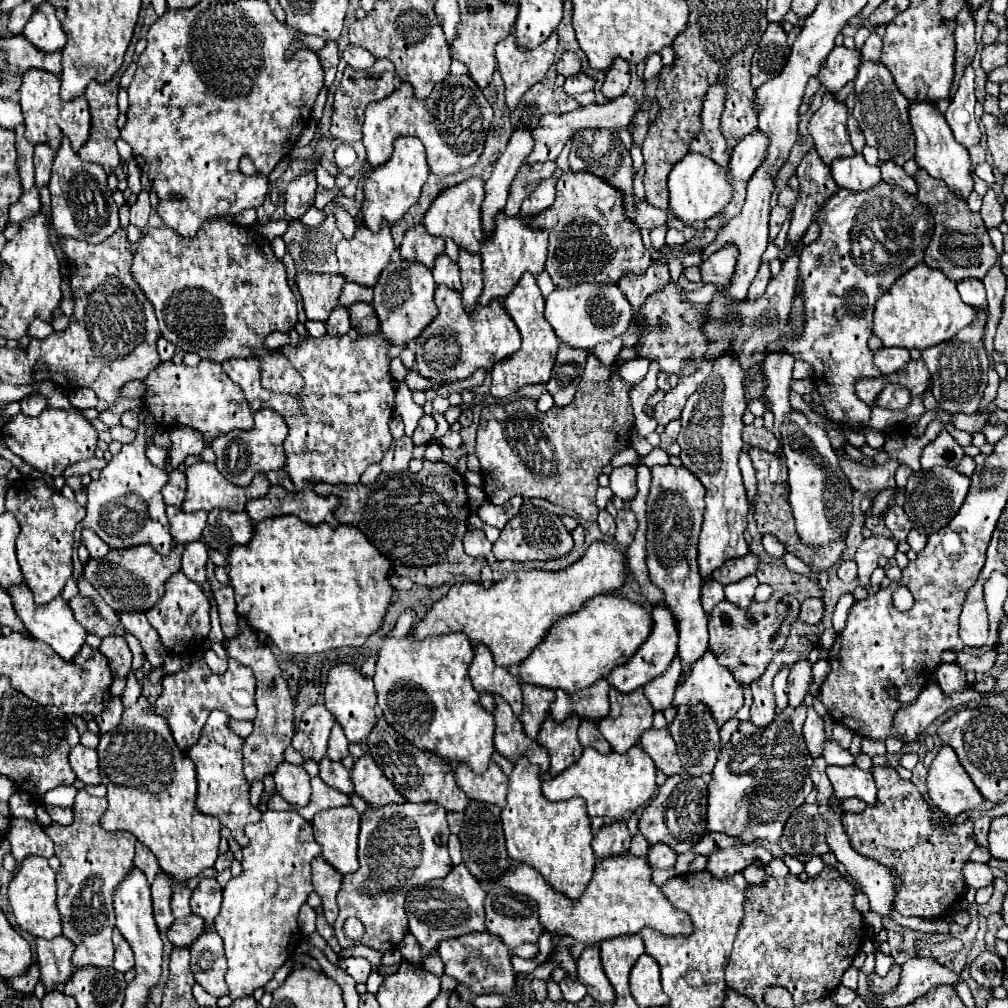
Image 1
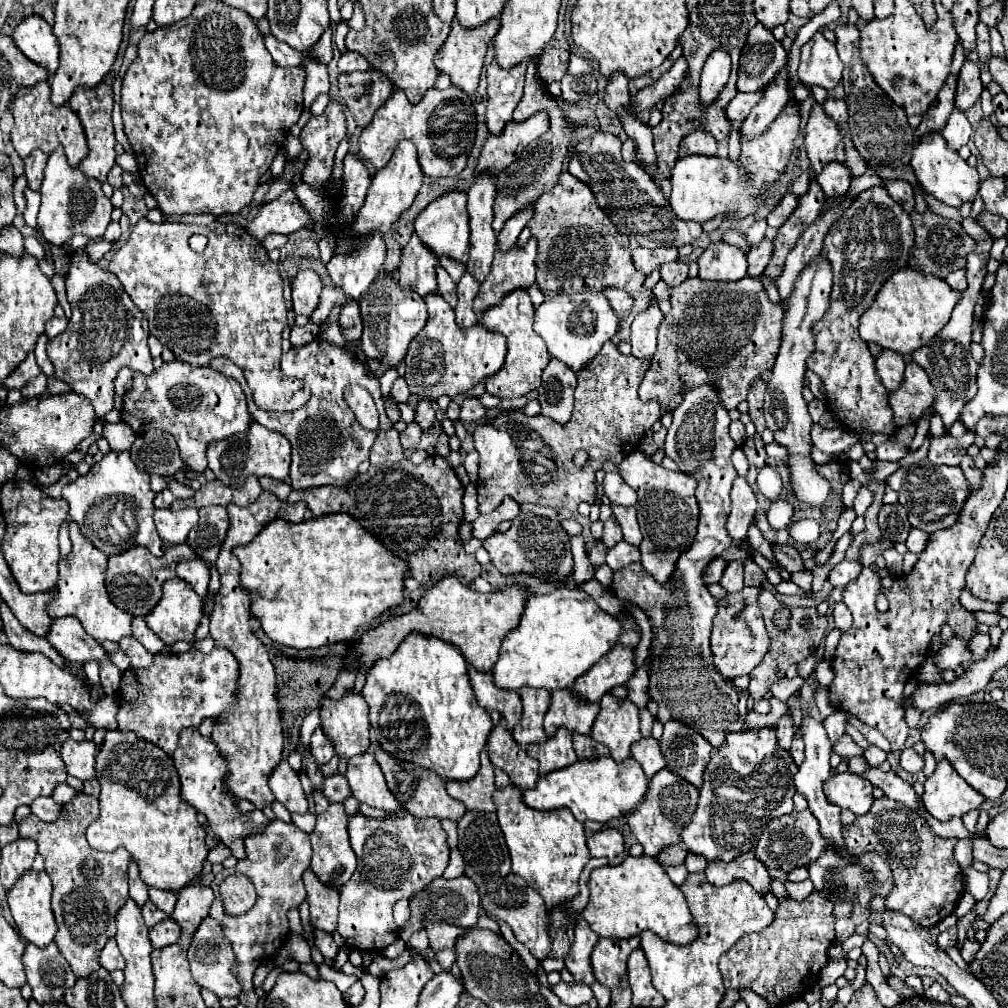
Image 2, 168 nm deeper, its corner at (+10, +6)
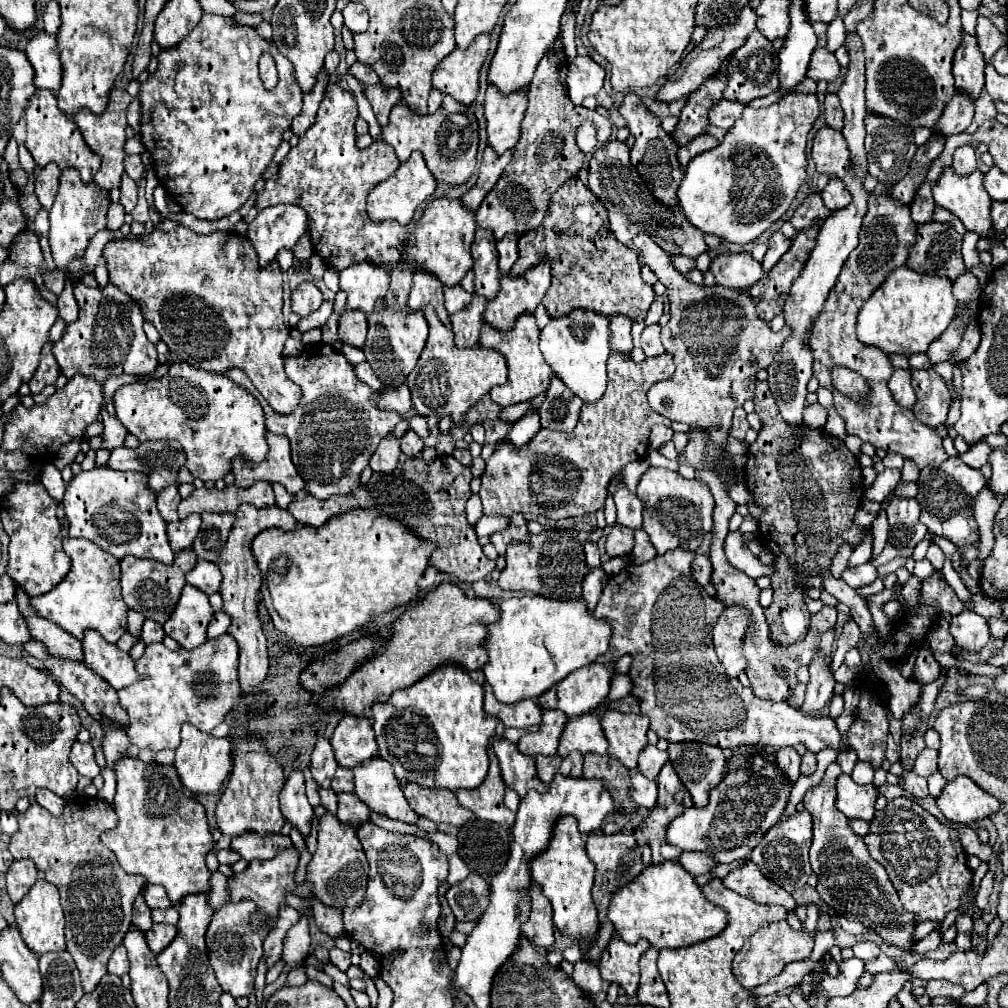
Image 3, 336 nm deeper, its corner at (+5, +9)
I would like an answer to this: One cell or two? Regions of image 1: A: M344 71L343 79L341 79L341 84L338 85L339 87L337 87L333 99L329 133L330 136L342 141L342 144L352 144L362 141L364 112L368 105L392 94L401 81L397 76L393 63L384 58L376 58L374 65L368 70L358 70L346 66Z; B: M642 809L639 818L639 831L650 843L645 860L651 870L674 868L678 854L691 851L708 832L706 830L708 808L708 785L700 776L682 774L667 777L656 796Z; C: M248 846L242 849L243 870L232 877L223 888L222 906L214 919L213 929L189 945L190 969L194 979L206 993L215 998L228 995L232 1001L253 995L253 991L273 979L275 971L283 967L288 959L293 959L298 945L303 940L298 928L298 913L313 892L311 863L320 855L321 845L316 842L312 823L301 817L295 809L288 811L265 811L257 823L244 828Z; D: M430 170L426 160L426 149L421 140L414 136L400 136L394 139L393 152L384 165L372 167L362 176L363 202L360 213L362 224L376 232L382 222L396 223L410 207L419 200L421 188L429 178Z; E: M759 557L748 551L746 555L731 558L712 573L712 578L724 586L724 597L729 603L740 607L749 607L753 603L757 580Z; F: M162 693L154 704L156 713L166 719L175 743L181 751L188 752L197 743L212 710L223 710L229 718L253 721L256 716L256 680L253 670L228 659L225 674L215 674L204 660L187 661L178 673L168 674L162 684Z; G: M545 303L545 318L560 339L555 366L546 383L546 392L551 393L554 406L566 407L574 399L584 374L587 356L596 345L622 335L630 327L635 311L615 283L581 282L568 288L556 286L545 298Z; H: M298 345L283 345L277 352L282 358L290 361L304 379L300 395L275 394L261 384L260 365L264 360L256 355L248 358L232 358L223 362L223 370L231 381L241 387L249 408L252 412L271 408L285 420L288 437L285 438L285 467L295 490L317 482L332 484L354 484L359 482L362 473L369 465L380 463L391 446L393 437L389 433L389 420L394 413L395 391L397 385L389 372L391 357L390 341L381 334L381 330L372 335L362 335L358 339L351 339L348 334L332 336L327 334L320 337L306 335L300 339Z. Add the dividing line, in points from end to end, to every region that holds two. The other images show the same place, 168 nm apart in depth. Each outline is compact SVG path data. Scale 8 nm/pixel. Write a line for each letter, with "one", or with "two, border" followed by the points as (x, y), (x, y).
A: one
B: two, border (650, 844), (657, 841), (664, 842), (678, 853)
C: two, border (212, 929), (218, 934), (223, 945), (226, 960), (226, 971), (223, 977), (228, 994)
D: one
E: two, border (755, 575), (749, 574), (739, 580), (723, 585)
F: one
G: two, border (560, 342), (563, 341), (567, 345), (585, 349), (589, 352)
H: one

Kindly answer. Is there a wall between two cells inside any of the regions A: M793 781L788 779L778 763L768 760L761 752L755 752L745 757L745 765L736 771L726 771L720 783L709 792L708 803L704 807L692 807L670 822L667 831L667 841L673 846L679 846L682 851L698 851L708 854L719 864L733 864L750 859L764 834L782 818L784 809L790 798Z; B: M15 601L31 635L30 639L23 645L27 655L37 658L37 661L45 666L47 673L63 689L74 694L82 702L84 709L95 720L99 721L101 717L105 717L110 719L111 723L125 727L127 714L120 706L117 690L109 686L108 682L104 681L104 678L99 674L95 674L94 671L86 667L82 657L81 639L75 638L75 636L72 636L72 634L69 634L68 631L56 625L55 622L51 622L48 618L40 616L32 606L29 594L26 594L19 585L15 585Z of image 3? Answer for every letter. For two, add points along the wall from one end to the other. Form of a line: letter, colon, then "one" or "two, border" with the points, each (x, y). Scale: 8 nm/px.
A: one
B: two, border (30, 637), (41, 641), (53, 654), (82, 661)

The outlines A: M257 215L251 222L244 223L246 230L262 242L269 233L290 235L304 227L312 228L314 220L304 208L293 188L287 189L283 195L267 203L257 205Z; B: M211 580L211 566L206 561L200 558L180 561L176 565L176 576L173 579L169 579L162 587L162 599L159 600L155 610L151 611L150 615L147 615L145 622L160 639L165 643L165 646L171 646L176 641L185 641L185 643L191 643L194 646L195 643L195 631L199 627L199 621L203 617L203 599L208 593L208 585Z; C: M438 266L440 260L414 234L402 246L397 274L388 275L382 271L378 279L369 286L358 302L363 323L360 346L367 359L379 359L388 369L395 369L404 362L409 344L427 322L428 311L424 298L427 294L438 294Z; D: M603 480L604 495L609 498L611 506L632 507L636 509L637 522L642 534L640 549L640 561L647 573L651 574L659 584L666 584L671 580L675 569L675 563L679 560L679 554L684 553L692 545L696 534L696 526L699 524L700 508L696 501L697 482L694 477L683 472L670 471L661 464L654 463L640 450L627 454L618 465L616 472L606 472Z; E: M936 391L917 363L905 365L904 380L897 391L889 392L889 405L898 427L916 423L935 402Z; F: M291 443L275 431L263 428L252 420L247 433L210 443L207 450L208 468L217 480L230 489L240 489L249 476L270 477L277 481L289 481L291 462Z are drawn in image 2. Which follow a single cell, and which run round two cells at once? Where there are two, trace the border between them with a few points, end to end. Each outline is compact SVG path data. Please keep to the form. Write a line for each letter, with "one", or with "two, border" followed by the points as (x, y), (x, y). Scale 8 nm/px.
A: one
B: two, border (175, 576), (184, 580), (203, 598)
C: two, border (397, 274), (397, 281), (400, 284), (424, 297)
D: two, border (617, 470), (618, 474), (637, 495), (634, 506)
E: one
F: one

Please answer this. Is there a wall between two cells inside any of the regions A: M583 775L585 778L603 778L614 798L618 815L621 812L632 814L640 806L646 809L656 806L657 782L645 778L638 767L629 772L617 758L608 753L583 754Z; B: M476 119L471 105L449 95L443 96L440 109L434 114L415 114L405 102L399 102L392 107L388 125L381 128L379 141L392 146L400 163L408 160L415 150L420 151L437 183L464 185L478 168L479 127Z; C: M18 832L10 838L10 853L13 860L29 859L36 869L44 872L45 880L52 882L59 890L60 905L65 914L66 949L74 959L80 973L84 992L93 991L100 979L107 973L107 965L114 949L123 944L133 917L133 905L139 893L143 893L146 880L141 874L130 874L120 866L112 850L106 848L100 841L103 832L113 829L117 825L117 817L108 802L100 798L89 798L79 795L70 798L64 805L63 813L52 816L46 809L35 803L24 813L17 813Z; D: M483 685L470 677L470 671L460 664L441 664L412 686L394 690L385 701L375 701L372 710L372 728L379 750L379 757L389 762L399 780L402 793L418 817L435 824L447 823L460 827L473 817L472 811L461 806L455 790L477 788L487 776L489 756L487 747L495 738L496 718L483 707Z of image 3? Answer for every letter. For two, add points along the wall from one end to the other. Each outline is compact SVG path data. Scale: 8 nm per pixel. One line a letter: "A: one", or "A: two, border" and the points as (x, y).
A: two, border (630, 772), (628, 774), (627, 795), (637, 807)
B: one
C: one
D: two, border (401, 785), (418, 782), (427, 787), (446, 787), (454, 791)

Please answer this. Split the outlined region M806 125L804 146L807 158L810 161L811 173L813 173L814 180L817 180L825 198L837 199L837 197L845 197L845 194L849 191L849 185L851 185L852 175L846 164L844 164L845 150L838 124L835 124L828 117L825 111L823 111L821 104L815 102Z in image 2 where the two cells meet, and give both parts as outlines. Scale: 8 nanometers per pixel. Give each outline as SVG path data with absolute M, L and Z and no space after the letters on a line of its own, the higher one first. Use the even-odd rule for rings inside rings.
M815 102L805 127L805 150L810 161L811 173L819 174L831 162L844 164L845 150L838 124Z
M836 162L827 164L819 174L813 176L827 199L845 197L852 181L852 175L846 164Z

